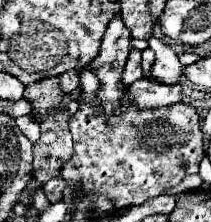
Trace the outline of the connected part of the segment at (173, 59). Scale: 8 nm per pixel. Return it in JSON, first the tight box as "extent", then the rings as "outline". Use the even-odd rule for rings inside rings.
{"extent":[148,36,182,84],"outline":[[[154,36],[148,40],[148,44],[156,54],[156,62],[154,62],[154,68],[152,68],[150,76],[164,82],[164,84],[178,84],[182,64],[180,64],[176,52]]]}

